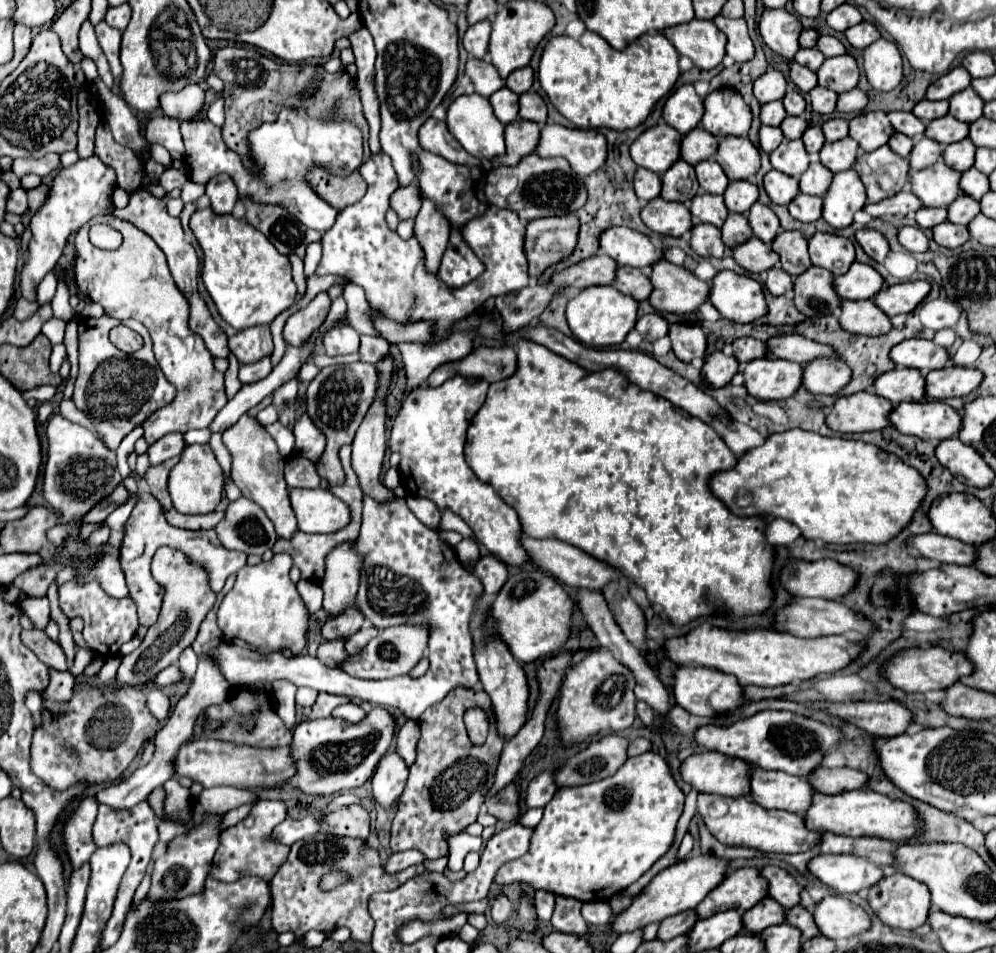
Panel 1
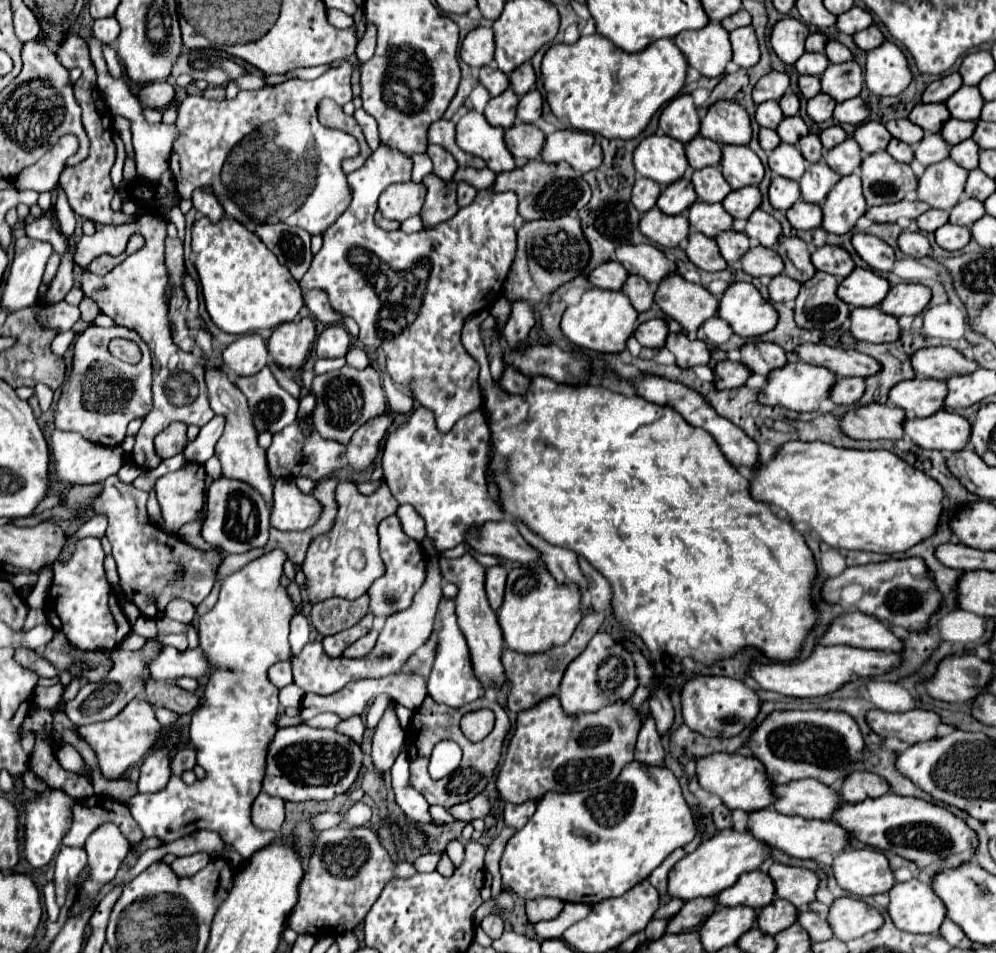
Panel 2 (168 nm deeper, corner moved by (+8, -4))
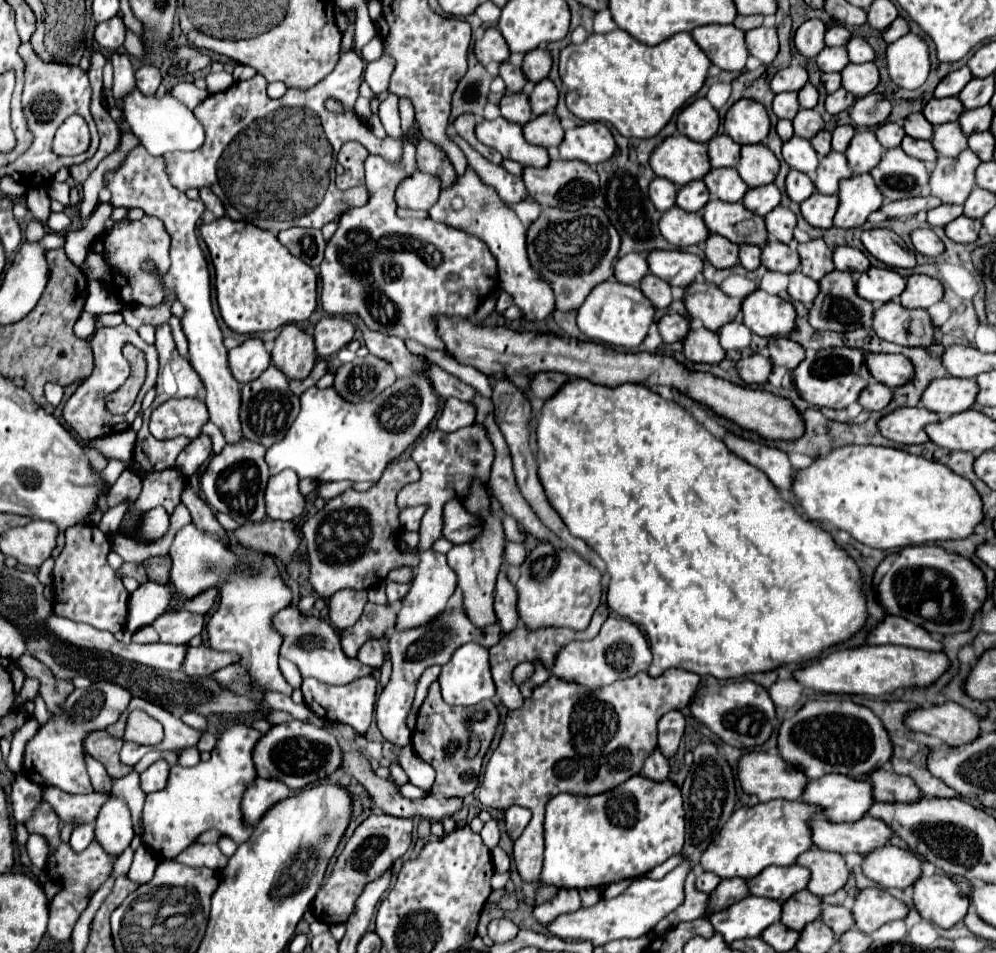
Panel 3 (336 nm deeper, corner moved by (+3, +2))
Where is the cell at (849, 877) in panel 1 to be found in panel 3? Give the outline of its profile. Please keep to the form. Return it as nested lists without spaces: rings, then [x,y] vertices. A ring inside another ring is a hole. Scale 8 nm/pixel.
[[[893,844],[881,846],[865,856],[863,872],[881,888],[909,888],[921,878],[923,858]]]

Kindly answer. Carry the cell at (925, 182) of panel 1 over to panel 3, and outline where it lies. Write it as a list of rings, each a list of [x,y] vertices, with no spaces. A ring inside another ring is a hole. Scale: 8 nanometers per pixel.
[[[969,148],[957,158],[939,156],[929,180],[931,194],[945,204],[963,204],[975,188],[975,168],[979,164],[979,156]]]

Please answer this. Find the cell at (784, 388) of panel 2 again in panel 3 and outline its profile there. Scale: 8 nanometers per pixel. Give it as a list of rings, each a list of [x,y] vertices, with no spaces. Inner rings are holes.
[[[835,346],[819,350],[813,358],[805,358],[795,370],[793,370],[793,384],[803,400],[807,400],[811,406],[817,408],[847,408],[849,404],[857,402],[857,396],[863,392],[863,388],[869,384],[869,370],[865,366],[865,354],[859,348],[849,346]]]

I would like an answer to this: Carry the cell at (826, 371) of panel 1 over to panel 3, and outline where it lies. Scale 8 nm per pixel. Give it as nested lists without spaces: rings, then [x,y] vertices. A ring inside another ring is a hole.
[[[871,380],[869,386],[861,392],[859,404],[869,412],[879,412],[891,402],[891,398],[893,398],[893,390],[889,386],[879,384],[877,380]]]

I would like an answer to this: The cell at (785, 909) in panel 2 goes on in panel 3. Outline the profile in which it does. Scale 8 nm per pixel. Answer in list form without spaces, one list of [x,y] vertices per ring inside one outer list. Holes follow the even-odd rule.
[[[801,890],[783,904],[781,922],[791,930],[801,932],[809,922],[819,920],[821,904],[823,904],[823,898],[813,896],[809,890]]]

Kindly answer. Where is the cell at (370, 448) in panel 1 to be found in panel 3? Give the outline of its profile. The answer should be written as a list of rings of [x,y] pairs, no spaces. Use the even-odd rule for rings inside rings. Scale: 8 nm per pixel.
[[[413,445],[409,446],[399,458],[393,460],[371,489],[365,492],[346,490],[303,522],[303,540],[311,566],[309,582],[321,598],[329,598],[343,588],[371,588],[383,582],[393,568],[417,566],[419,554],[403,556],[397,550],[401,524],[395,504],[395,498],[405,484],[417,482],[421,476],[417,464],[410,460],[413,448]]]

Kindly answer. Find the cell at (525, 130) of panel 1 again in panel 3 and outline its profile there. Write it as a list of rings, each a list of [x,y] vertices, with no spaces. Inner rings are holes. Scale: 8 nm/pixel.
[[[547,112],[547,114],[541,114],[541,116],[533,118],[533,120],[529,120],[523,126],[523,134],[525,134],[525,140],[529,144],[551,148],[551,146],[561,144],[565,130],[561,128],[559,118],[553,112]]]

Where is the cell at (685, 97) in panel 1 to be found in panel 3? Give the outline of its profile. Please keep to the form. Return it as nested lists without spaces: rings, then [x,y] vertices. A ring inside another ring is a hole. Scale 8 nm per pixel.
[[[699,98],[693,104],[689,104],[677,118],[677,128],[683,136],[705,144],[717,134],[719,124],[721,118],[717,110],[705,98]]]

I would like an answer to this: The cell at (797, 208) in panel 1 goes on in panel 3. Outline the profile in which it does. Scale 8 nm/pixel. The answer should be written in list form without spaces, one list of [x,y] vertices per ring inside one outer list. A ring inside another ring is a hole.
[[[815,192],[801,204],[805,220],[817,228],[831,228],[835,210],[837,210],[837,196],[825,196],[819,192]]]

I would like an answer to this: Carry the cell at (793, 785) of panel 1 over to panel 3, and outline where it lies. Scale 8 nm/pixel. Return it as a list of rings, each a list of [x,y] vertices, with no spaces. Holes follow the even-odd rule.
[[[827,774],[811,780],[803,792],[803,802],[819,804],[823,814],[831,822],[855,822],[861,820],[871,808],[873,784],[869,778],[851,780],[841,774]]]

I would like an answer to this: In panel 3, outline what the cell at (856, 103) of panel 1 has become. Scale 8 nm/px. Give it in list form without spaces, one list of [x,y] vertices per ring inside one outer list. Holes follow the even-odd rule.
[[[871,92],[863,98],[857,98],[855,104],[849,108],[849,114],[857,126],[877,128],[887,122],[891,110],[893,110],[893,106],[883,94]]]

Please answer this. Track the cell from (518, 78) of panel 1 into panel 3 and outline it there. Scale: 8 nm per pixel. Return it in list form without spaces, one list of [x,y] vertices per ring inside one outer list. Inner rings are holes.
[[[543,46],[535,48],[533,52],[527,52],[527,56],[523,60],[523,72],[533,84],[547,78],[547,74],[551,72],[551,66],[553,66],[553,58],[551,58],[549,50]]]

